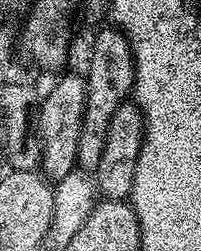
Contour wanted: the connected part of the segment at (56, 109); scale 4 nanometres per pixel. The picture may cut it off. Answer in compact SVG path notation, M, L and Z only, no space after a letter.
M66 71L64 74L66 76L61 76L58 78L57 81L54 82L53 84L53 89L50 90L49 93L46 94L45 96L45 101L42 102L40 101L39 104L39 111L36 113L35 116L35 131L39 137L39 143L41 146L41 163L39 165L40 171L43 173L44 178L47 179L49 182L56 182L59 181L67 176L69 172L72 172L74 170L75 165L77 163L77 151L79 150L79 134L81 133L81 119L83 118L83 110L85 109L85 95L87 94L87 86L85 85L85 77L84 75L78 74L76 76L75 73Z

